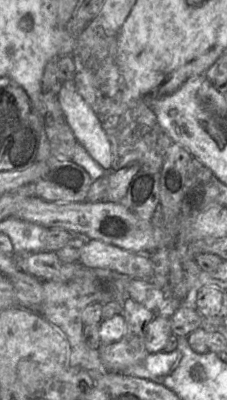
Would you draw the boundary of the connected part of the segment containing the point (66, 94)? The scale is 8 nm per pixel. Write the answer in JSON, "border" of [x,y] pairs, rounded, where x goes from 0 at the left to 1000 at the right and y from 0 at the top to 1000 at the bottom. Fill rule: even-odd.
{"border":[[[326,198],[269,208],[251,243],[335,350],[432,410],[480,425],[493,408],[485,355],[427,288],[339,230]]]}

